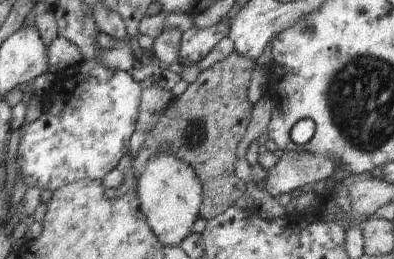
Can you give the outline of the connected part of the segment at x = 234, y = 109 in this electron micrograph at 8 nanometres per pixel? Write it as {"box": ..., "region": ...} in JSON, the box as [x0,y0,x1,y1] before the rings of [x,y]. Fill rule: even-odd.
{"box":[129,51,255,221],"region":[[[235,51],[230,57],[214,64],[208,69],[202,70],[196,81],[188,85],[187,89],[178,97],[172,98],[168,103],[168,107],[164,109],[164,113],[158,117],[158,123],[148,131],[140,151],[138,153],[129,153],[131,157],[132,173],[138,179],[148,161],[162,149],[166,149],[168,153],[172,153],[182,159],[194,169],[203,189],[203,202],[200,206],[199,217],[208,221],[221,213],[224,213],[228,207],[234,205],[246,190],[246,183],[240,179],[235,172],[236,167],[236,149],[240,139],[246,133],[248,123],[250,123],[250,114],[252,113],[253,104],[251,104],[246,94],[250,87],[250,79],[252,79],[252,71],[254,71],[255,61],[250,57],[242,57]]]}

